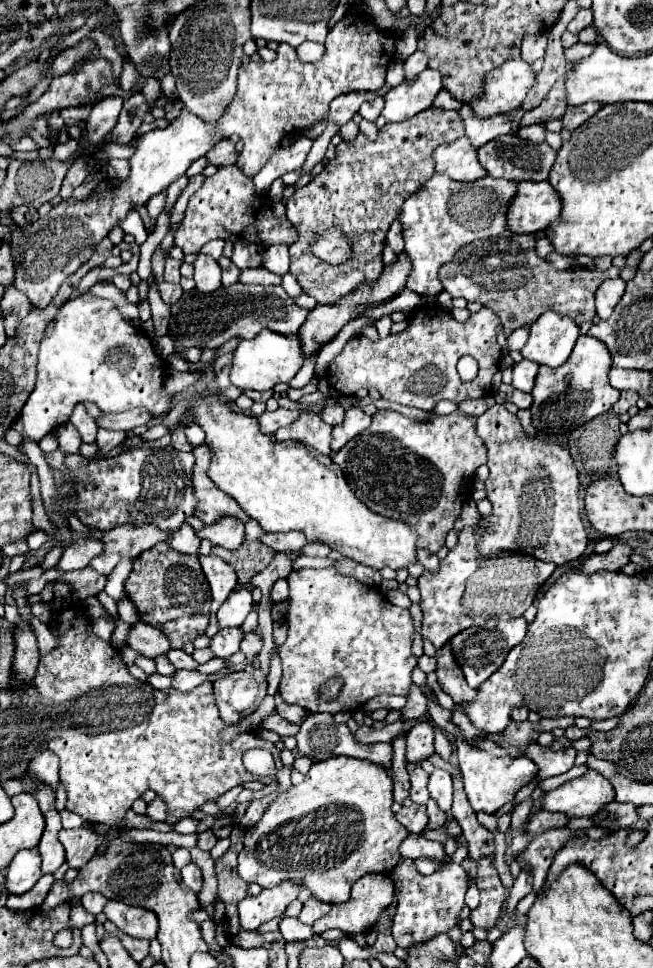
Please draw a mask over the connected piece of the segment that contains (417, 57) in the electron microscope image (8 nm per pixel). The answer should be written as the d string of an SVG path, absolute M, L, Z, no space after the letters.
M416 50L406 62L404 62L404 72L406 78L414 78L416 74L420 74L422 70L426 70L428 66L428 56L422 50Z

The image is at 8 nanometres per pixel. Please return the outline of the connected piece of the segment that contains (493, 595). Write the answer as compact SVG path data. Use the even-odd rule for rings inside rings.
M464 528L456 548L452 548L448 556L440 560L438 570L424 570L424 574L418 578L418 588L422 592L420 608L424 612L420 628L422 640L450 640L472 624L484 624L490 618L522 616L534 602L540 586L556 568L554 564L546 564L524 554L500 554L482 560L476 552L476 538L478 532L474 528Z

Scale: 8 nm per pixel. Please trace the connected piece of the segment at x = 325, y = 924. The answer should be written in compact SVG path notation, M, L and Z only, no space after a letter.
M370 874L370 876L360 878L360 882L356 882L352 886L352 896L348 902L334 904L326 916L322 916L316 924L312 924L312 930L314 930L314 934L322 934L326 930L340 928L348 936L354 936L358 932L368 932L376 924L380 912L390 904L392 904L392 880L390 880L390 876L388 874Z

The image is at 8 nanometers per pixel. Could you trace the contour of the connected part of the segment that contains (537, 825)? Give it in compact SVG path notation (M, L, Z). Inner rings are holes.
M536 810L530 816L526 830L532 836L540 836L540 834L548 832L550 828L562 828L566 824L568 824L568 816L564 816L564 814L552 814L548 810Z

